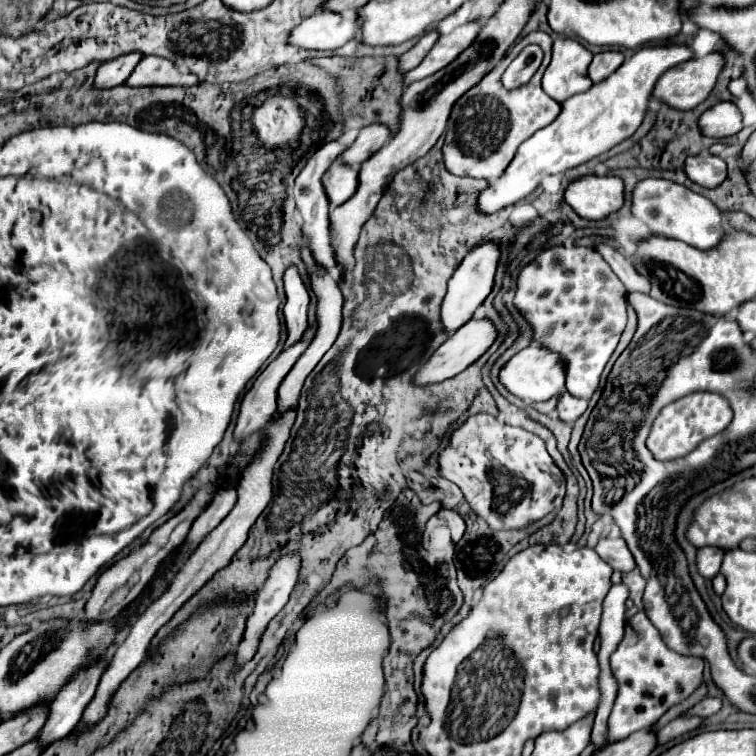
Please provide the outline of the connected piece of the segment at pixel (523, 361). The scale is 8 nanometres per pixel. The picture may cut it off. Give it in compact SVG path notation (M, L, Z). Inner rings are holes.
M533 343L531 347L523 349L521 353L517 353L499 373L501 383L519 399L523 399L525 403L537 403L537 401L547 401L555 395L559 395L565 389L565 369L567 369L567 361L555 353L549 351L545 345Z

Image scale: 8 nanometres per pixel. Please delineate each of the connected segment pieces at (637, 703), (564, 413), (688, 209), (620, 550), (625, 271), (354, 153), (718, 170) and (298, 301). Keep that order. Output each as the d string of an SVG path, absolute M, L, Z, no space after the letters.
M639 611L625 625L625 639L611 655L611 669L619 683L617 699L607 721L607 743L597 747L599 751L607 745L629 737L631 733L645 729L659 721L659 717L671 707L689 697L703 681L703 659L687 657L671 651L655 625L647 619L645 611Z
M563 391L561 397L559 397L559 403L557 403L557 417L561 421L573 423L585 413L585 409L587 409L587 401L585 399L577 399L577 397L569 395L567 391Z
M645 179L633 191L633 215L647 223L655 233L685 241L697 249L713 249L729 233L723 227L721 211L699 193L665 179Z
M601 539L595 547L595 551L599 553L601 559L605 559L615 571L627 573L635 569L635 559L629 551L629 547L625 545L625 541L619 539Z
M599 245L597 251L611 265L613 273L621 279L621 283L629 293L649 293L649 279L645 279L619 251L615 251L609 245Z
M373 123L361 129L357 141L343 153L343 163L359 167L373 153L377 153L389 141L389 127L381 123Z
M709 153L691 155L685 161L685 173L701 187L717 187L727 177L727 165L723 159Z
M295 265L287 267L283 273L283 285L285 285L285 295L287 295L287 303L283 309L285 315L285 325L289 331L287 343L285 347L293 345L295 341L301 339L301 335L307 329L307 309L309 309L309 291L297 271Z

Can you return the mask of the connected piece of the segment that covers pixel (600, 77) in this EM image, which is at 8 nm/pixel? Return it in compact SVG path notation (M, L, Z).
M603 51L597 53L589 65L589 77L593 83L605 81L613 71L617 71L623 63L623 53L619 51Z

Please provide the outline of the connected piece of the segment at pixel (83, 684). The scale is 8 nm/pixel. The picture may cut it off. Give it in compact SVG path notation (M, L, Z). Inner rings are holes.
M109 649L105 659L101 661L101 665L93 665L93 669L81 671L57 695L57 701L53 701L53 705L49 707L49 717L37 735L37 741L41 741L43 749L49 747L53 741L59 741L61 737L69 735L71 729L77 725L85 705L93 699L97 681L101 677L101 673L105 671L105 665L109 663L111 653L113 653L113 649Z

